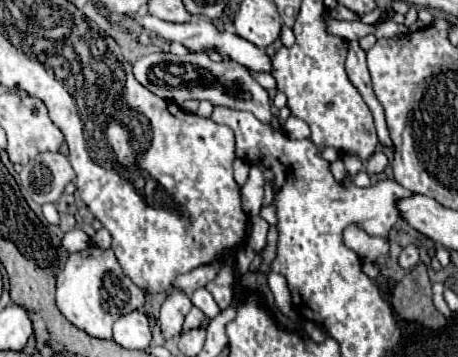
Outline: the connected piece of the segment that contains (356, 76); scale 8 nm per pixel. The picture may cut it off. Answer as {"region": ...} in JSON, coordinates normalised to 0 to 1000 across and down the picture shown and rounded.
{"region":[[[762,118],[762,146],[758,146],[758,207],[762,224],[771,230],[771,241],[784,252],[788,275],[797,280],[797,291],[806,297],[819,353],[823,353],[823,381],[828,398],[841,409],[858,409],[854,387],[849,387],[849,364],[841,347],[841,319],[836,319],[836,297],[823,286],[819,258],[810,246],[810,218],[806,218],[806,196],[801,196],[801,168],[797,168],[797,146],[788,140],[784,118]]]}

